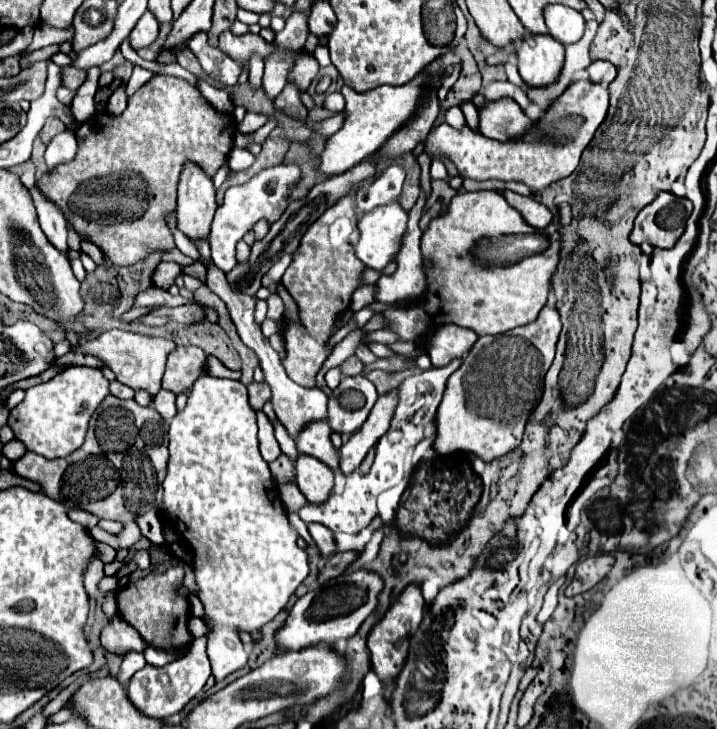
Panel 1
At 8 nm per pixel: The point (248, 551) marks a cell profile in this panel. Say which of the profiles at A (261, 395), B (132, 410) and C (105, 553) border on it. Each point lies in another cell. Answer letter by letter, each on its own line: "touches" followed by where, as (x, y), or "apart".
A: touches (247, 400)
B: touches (166, 465)
C: apart

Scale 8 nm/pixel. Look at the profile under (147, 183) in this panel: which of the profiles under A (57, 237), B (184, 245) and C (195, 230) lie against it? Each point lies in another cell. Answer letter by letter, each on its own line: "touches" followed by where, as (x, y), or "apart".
A: touches (51, 202)
B: touches (171, 229)
C: touches (180, 176)

